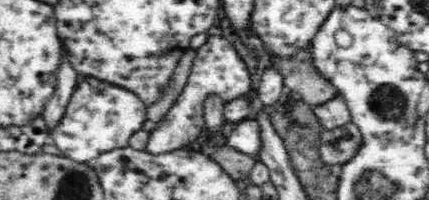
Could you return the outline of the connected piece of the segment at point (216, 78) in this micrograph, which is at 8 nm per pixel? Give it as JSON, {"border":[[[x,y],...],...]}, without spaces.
{"border":[[[213,35],[209,37],[209,41],[196,50],[193,71],[189,74],[189,81],[185,84],[185,89],[178,95],[177,101],[174,101],[167,115],[149,133],[144,153],[153,156],[167,154],[193,143],[201,135],[203,126],[206,125],[204,115],[207,97],[216,97],[220,101],[231,101],[247,93],[248,88],[251,87],[253,72],[250,67],[245,67],[245,61],[241,61],[239,57],[241,53],[233,49],[231,42],[230,39],[221,39]]]}

